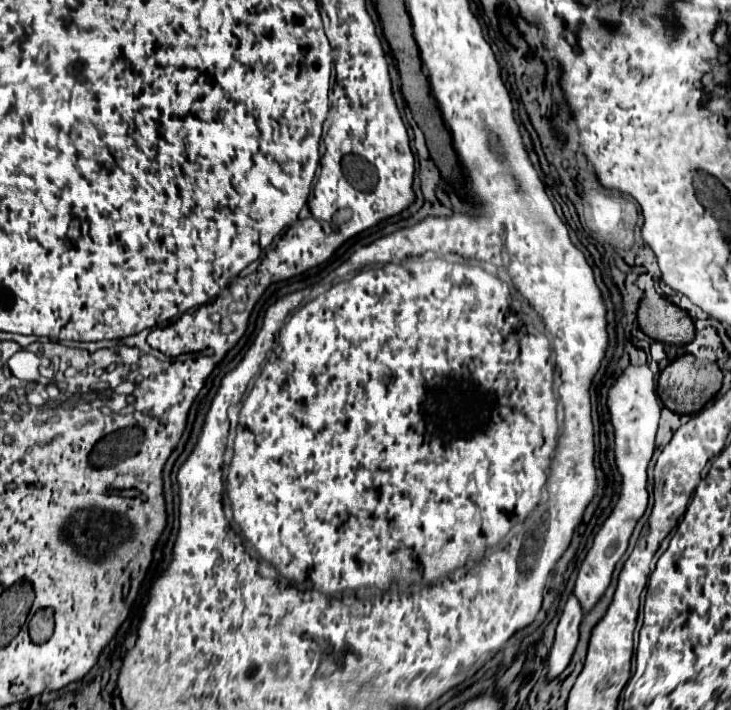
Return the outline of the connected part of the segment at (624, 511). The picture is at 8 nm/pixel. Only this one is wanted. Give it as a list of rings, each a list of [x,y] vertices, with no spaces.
[[[627,366],[607,394],[607,408],[611,414],[611,424],[615,428],[615,464],[621,474],[621,494],[611,512],[611,516],[597,530],[593,544],[579,568],[575,582],[575,596],[581,600],[585,612],[589,612],[595,602],[603,596],[611,582],[613,568],[617,560],[625,554],[629,536],[647,508],[647,464],[655,448],[655,432],[661,412],[661,402],[655,392],[655,380],[649,366]]]

